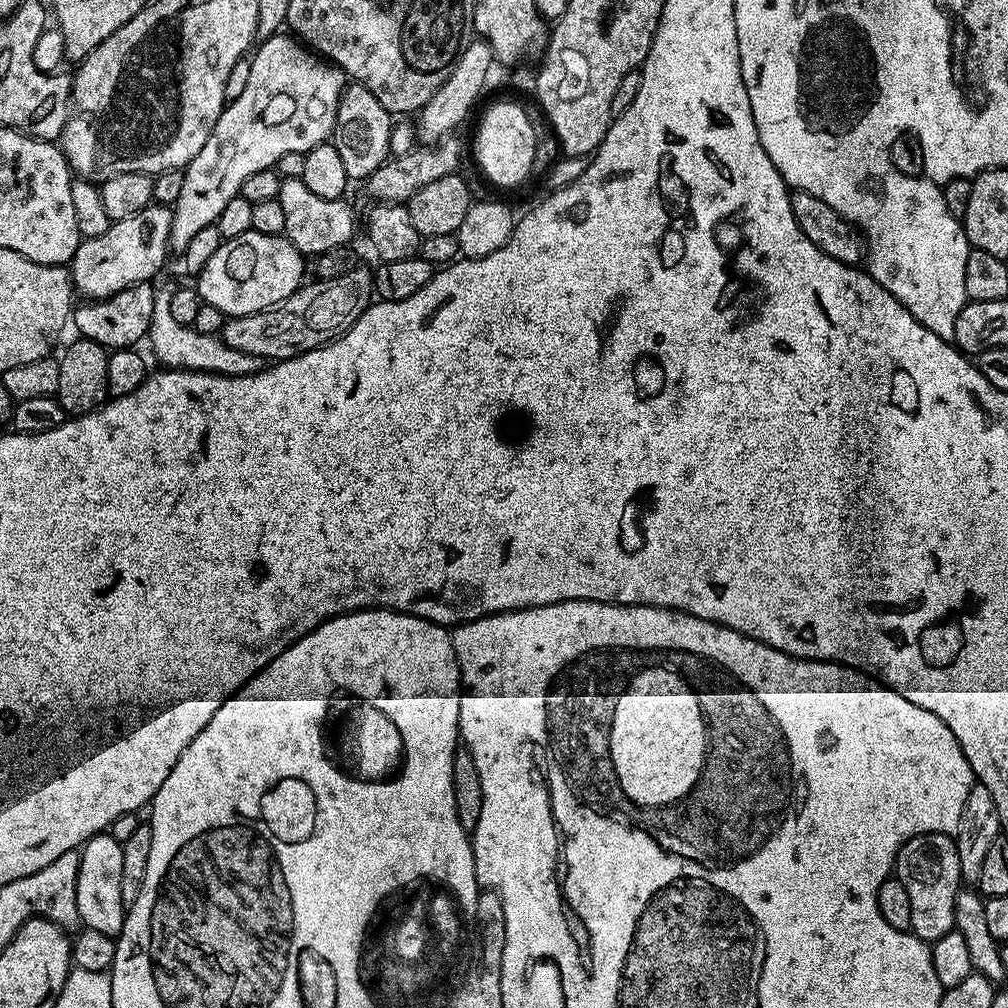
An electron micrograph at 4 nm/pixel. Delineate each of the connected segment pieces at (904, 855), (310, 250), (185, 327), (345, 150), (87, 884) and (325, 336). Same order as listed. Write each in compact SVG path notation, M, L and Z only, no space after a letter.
M922 832L910 838L896 856L895 879L906 886L910 897L910 930L920 940L934 942L953 931L954 902L962 881L955 839L946 832Z
M281 179L278 199L286 214L283 235L305 257L317 258L332 247L342 247L352 240L356 222L347 199L318 198L318 194L311 192L310 186L306 186L301 179Z
M155 289L153 317L150 318L146 337L146 344L152 347L152 352L161 360L161 365L169 368L188 368L191 372L217 372L223 376L248 376L252 372L260 371L260 358L231 349L219 335L202 334L190 324L174 322L174 318L170 318L169 295L169 289Z
M352 82L340 93L330 143L341 156L342 167L346 169L349 181L367 181L368 176L374 174L374 170L381 168L385 160L389 159L393 123L393 113L387 112L382 102L378 102L378 98L374 98L374 94L366 90L366 86Z
M109 834L91 836L79 849L80 865L76 882L80 924L98 930L113 938L120 935L124 925L126 906L122 902L122 850L123 843Z
M359 266L331 281L320 280L314 285L304 284L296 289L296 300L304 304L304 316L300 316L300 320L304 320L304 328L296 332L296 344L292 344L298 353L329 343L338 332L349 328L368 307L374 294L374 276L364 268Z

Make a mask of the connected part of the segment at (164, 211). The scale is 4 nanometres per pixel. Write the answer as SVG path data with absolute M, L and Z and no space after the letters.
M151 204L130 218L112 221L110 230L102 234L81 239L70 261L73 289L89 301L104 300L133 284L151 281L170 256L168 242L171 225L171 209L167 205Z

